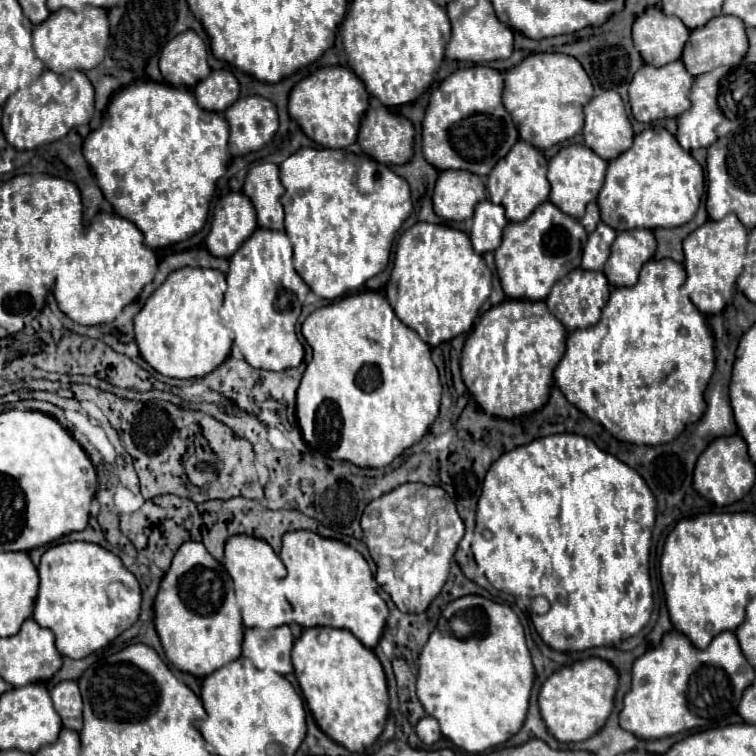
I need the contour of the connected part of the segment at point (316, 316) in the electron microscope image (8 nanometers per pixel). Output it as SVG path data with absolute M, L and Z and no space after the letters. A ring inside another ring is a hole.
M365 290L333 300L317 308L301 326L305 340L313 348L313 360L307 364L301 386L297 390L297 420L303 440L317 452L347 460L361 468L381 468L391 464L405 448L413 446L431 428L441 402L441 382L437 366L427 346L391 310L385 296Z

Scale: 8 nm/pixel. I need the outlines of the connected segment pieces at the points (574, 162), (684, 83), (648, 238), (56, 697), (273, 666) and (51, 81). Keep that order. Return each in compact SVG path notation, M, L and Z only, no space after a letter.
M583 144L565 146L549 162L549 172L547 172L547 180L551 184L549 200L555 202L555 206L559 206L559 210L563 210L565 214L581 218L585 206L597 198L605 180L605 172L607 172L607 162L599 158L591 148Z
M681 60L669 62L665 66L643 64L635 72L635 76L629 84L629 102L631 102L633 116L639 122L651 122L651 120L661 120L661 118L677 118L683 110L687 110L691 106L691 100L689 100L691 84L693 84L693 76L687 72L687 68Z
M647 228L623 230L611 244L611 256L605 262L605 276L613 286L633 286L641 266L655 254L655 236Z
M71 680L59 682L51 690L51 700L57 714L63 720L63 726L79 732L83 726L83 720L81 720L81 694L79 694L77 682L71 682Z
M281 624L271 630L261 628L245 628L243 630L243 656L251 658L257 668L269 668L277 674L293 672L291 664L291 648L295 636L293 626Z
M45 70L25 92L21 88L13 96L9 96L3 108L3 134L9 140L9 144L15 146L17 150L31 150L41 144L49 144L63 138L73 126L87 124L91 116L93 116L93 86L83 72L71 70L67 74L55 74L51 70Z

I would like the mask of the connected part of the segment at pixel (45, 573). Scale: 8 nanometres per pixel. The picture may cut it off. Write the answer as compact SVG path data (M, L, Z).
M63 542L51 546L39 564L39 594L33 618L55 634L55 646L63 656L85 658L113 642L141 612L141 588L121 560L91 542Z

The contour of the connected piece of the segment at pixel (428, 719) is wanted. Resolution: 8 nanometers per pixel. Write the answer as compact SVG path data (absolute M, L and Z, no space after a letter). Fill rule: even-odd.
M423 716L423 718L417 722L415 730L417 730L417 736L419 736L425 744L433 744L433 742L437 742L439 736L441 736L439 722L437 722L433 716Z

